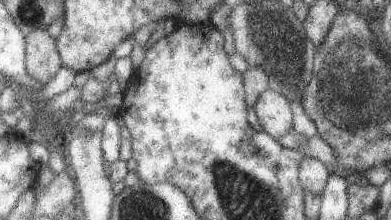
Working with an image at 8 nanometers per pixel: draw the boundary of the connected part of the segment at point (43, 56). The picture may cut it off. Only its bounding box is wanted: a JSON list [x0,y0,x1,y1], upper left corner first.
[26,30,64,86]

